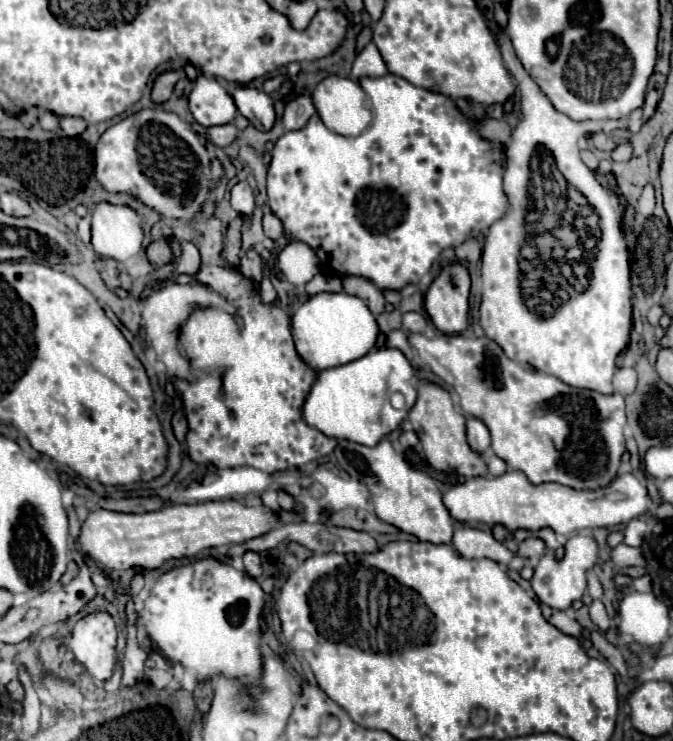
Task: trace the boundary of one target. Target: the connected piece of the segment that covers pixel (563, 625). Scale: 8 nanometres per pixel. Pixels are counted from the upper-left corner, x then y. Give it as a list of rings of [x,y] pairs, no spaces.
[[[552,610],[550,616],[550,624],[554,628],[558,628],[562,634],[572,636],[572,638],[582,638],[582,626],[578,624],[578,620],[574,618],[574,614],[570,610]]]

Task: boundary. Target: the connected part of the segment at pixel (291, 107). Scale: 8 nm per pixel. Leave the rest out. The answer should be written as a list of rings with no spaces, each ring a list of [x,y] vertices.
[[[298,94],[296,98],[288,100],[284,106],[284,114],[282,114],[282,124],[286,130],[298,130],[302,128],[308,118],[316,112],[314,102],[308,94]]]

